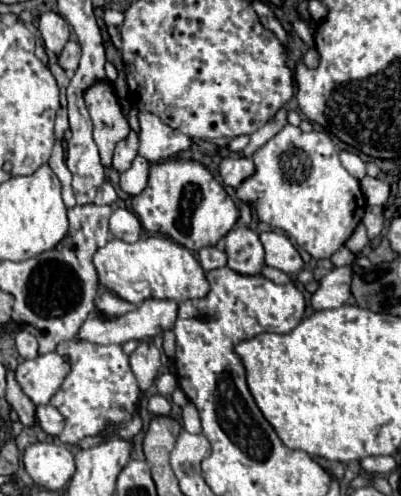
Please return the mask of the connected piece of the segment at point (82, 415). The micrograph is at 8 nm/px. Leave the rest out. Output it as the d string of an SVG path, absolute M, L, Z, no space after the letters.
M65 340L57 346L57 350L67 350L71 362L71 372L49 402L65 416L65 428L59 434L63 444L79 444L85 436L103 432L107 424L119 426L137 414L141 390L131 372L129 356L121 350L121 346L97 346L83 340Z

